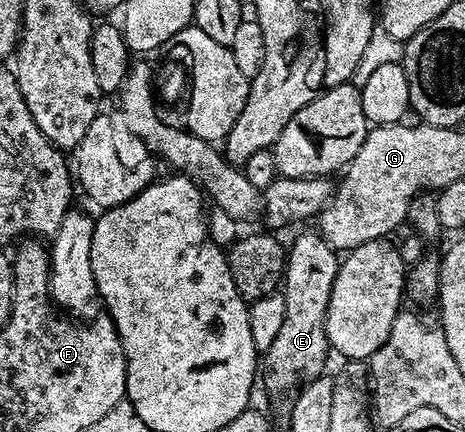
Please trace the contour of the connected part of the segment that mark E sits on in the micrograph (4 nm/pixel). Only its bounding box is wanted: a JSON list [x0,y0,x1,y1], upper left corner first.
[262,231,341,397]

